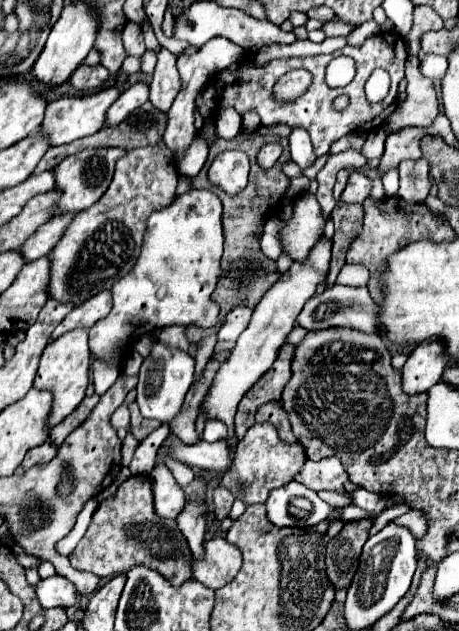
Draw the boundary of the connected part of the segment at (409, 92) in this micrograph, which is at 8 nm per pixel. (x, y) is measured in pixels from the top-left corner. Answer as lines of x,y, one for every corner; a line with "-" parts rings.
410,56
406,62
406,100
396,108
396,112
386,118
386,134
394,134
408,126
428,126
438,114
436,90
430,78
420,74
418,56

